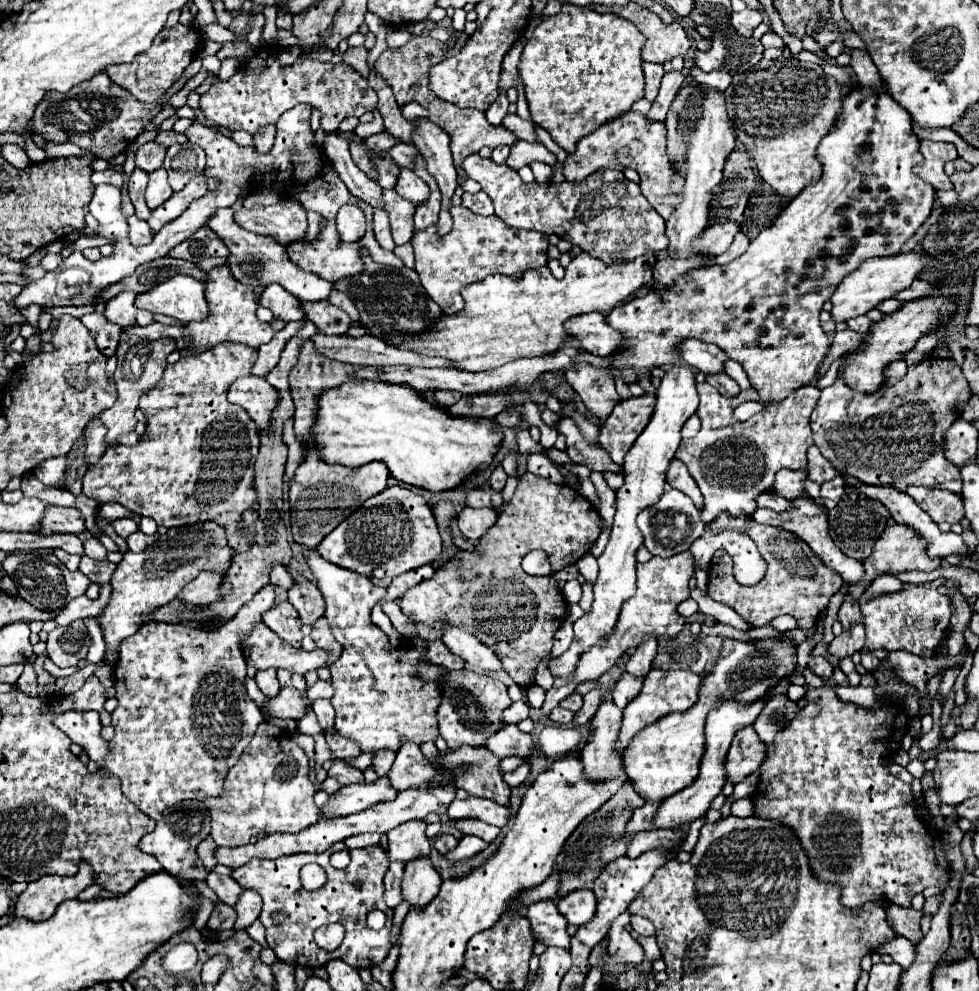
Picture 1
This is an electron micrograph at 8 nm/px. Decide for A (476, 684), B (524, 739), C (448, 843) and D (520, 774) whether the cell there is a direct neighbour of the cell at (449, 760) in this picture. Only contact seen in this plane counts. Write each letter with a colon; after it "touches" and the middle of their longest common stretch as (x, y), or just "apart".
A: touches (467, 745)
B: touches (492, 752)
C: apart
D: touches (505, 782)

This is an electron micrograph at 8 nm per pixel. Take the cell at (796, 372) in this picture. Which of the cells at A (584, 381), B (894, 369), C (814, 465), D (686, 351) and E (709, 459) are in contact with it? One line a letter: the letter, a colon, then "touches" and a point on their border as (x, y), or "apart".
A: touches (609, 372)
B: apart
C: apart
D: touches (700, 340)
E: touches (758, 399)

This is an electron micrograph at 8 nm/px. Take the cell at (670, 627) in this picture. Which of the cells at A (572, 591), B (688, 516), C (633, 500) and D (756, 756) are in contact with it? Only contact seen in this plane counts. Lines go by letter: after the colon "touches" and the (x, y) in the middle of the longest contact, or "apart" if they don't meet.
A: apart
B: touches (671, 555)
C: touches (613, 629)
D: apart

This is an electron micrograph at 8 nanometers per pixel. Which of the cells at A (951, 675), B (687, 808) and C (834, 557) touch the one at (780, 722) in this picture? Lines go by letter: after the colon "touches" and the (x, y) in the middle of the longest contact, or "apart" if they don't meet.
A: apart
B: touches (760, 712)
C: apart

